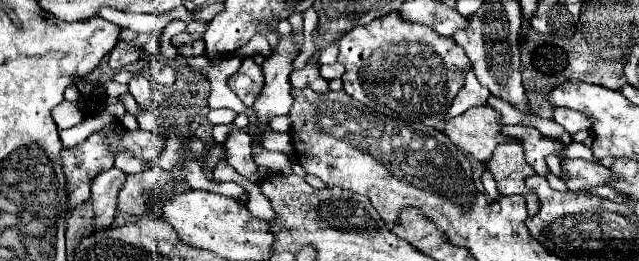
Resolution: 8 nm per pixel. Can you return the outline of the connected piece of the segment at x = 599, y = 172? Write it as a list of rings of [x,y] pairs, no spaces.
[[[564,159],[562,161],[562,181],[570,191],[578,191],[584,187],[604,185],[612,177],[608,167],[602,167],[600,163],[586,161],[586,159]]]

